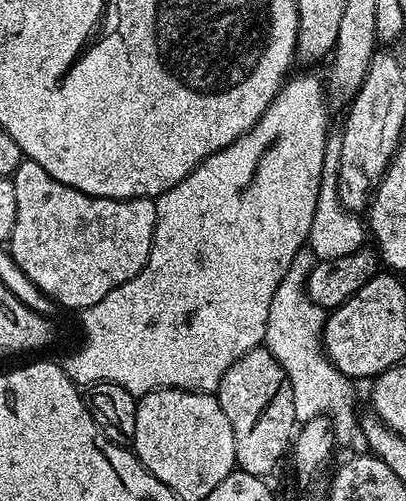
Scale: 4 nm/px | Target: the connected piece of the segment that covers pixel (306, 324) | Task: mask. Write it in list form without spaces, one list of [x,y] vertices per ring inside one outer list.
[[[302,249],[295,254],[286,276],[283,277],[270,302],[263,345],[278,360],[284,374],[290,380],[297,421],[305,423],[310,419],[329,416],[335,440],[341,449],[350,446],[364,448],[366,434],[360,426],[360,412],[354,408],[358,392],[352,388],[353,379],[338,372],[327,358],[323,346],[327,313],[308,296],[308,276],[315,263],[316,259],[309,249]]]

